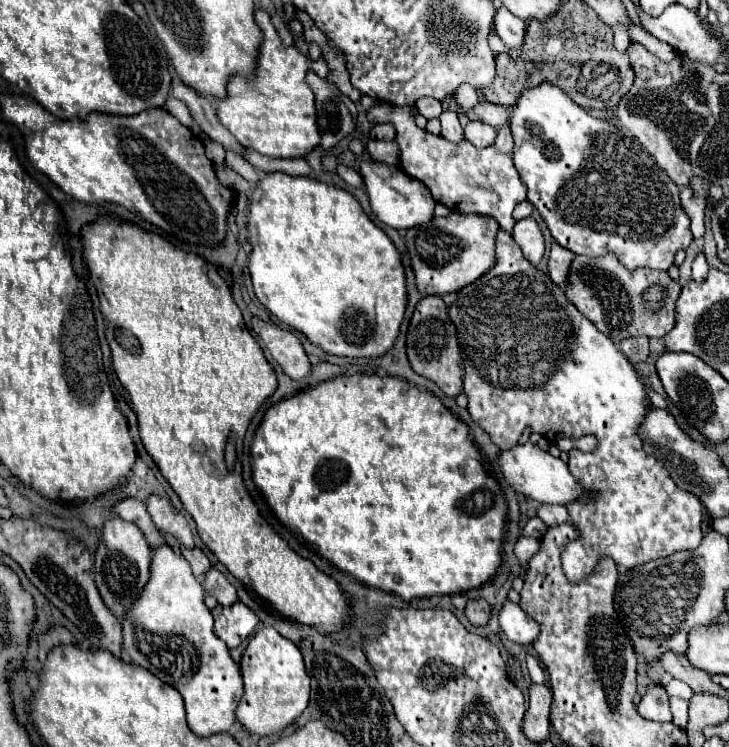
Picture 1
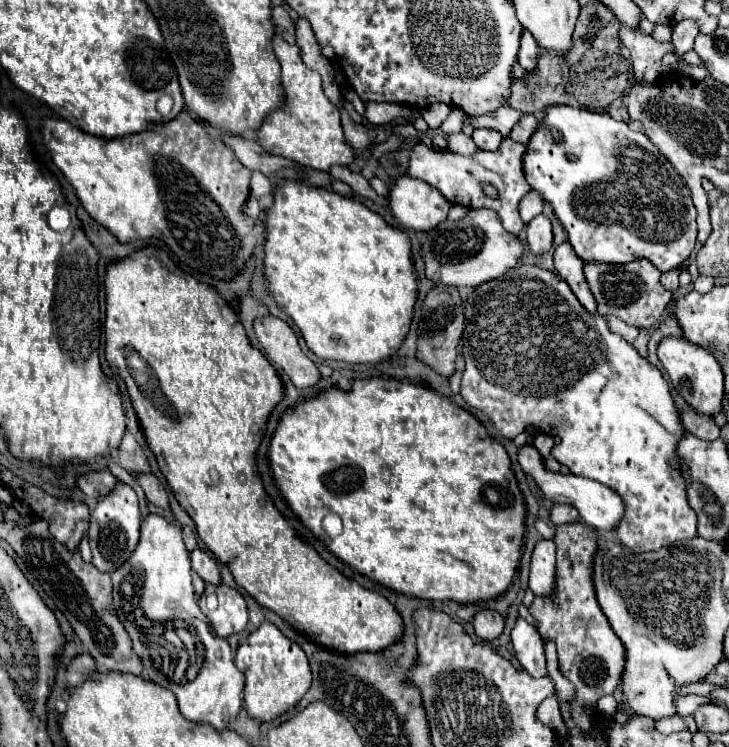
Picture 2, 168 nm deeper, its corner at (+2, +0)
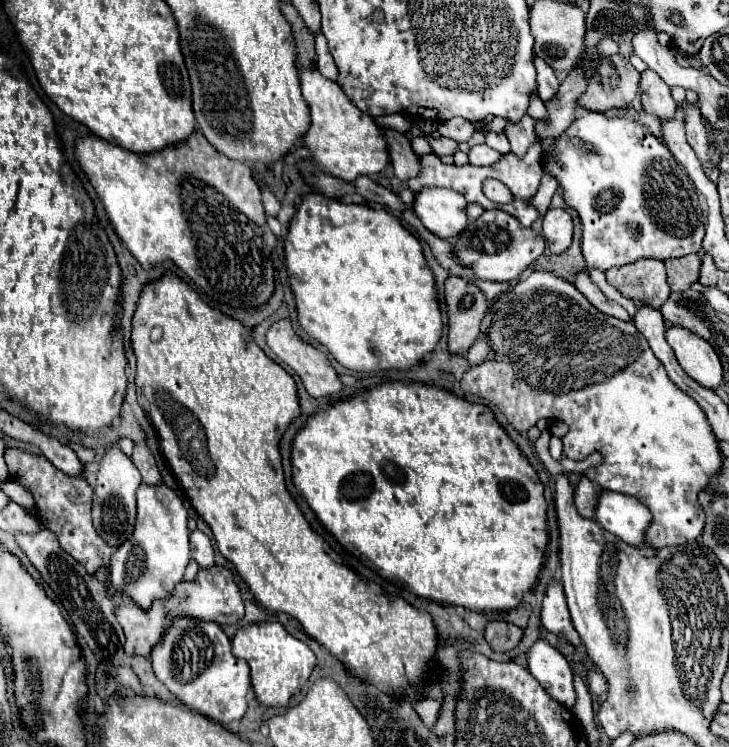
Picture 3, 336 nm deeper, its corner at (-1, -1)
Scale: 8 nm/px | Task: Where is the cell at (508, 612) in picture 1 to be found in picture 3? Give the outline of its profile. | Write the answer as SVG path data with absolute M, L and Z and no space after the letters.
M536 640L528 650L528 670L530 674L566 708L572 708L576 702L576 692L572 686L572 668L568 660L554 650L548 642Z

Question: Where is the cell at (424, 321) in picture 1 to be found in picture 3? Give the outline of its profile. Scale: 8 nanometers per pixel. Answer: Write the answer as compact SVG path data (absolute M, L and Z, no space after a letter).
M460 276L446 280L444 300L448 314L448 352L466 354L480 334L480 322L488 310L488 302L474 282Z

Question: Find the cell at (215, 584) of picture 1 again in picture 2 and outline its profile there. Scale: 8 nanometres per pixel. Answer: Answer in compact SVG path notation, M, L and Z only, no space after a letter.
M193 549L191 551L191 565L193 565L193 571L205 581L205 583L211 583L211 585L219 585L221 583L221 575L219 575L219 565L217 561L205 553L203 549Z

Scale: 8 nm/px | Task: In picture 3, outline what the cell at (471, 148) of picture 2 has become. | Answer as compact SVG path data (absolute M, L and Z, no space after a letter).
M486 144L472 146L468 156L470 156L470 164L474 164L474 166L490 166L490 164L494 164L500 158L500 154L496 150L488 148Z

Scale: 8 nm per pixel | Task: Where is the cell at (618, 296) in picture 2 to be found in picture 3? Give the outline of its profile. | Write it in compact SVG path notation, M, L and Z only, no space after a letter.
M638 260L620 268L610 268L606 270L606 280L610 286L620 290L622 296L656 310L670 296L666 268L664 262L658 260Z

